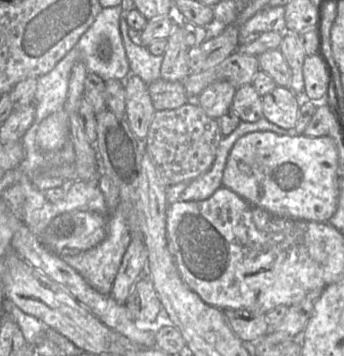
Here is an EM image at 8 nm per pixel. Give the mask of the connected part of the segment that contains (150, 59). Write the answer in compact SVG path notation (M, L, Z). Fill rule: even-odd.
M124 17L120 19L120 33L131 73L140 77L145 84L160 79L162 56L151 54L143 45L134 43L128 35L129 26Z

